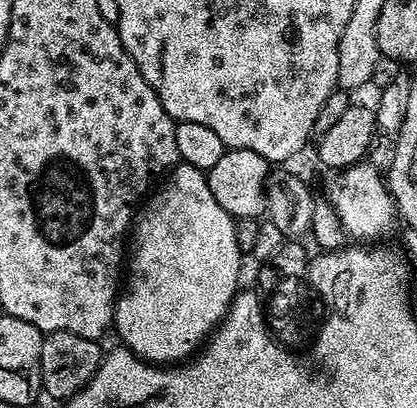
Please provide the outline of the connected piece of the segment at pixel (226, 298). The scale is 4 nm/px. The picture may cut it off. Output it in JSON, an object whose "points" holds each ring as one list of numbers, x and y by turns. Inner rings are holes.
{"points":[[178,163,177,167,164,177,160,187,144,201,143,207,136,213,131,225,131,255,127,260,127,279,124,281,123,291,117,297,117,304,113,308,113,328,115,333,117,332,118,338,121,339,118,341,130,352,135,353,140,360,148,360,150,364,173,366,178,362,188,361,204,345,217,325,228,314,229,305,233,303,233,297,239,291,237,283,241,280,241,260,243,260,243,254,239,250,234,217,229,216,227,210,223,210,223,206,219,206,219,202,215,202,215,194,211,194,208,175,195,166]]}

